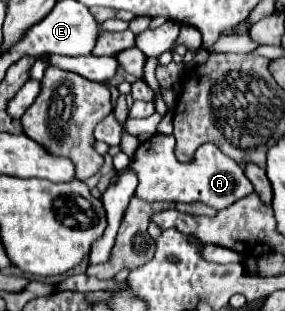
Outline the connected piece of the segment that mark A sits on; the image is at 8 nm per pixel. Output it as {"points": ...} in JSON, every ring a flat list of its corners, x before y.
{"points":[[154,135,150,141,142,143,134,157,130,159,130,167,138,175,136,195,144,201,174,201,174,203,194,203,202,201,214,209,226,209,238,199,250,195,254,191,252,183,244,175,242,167,228,159,218,151,216,145,204,143,198,147,192,163,178,163,174,157,174,137,172,135]]}

